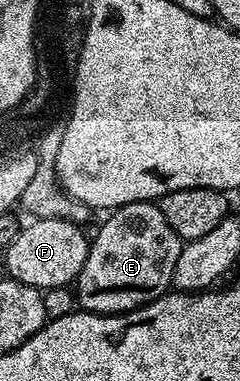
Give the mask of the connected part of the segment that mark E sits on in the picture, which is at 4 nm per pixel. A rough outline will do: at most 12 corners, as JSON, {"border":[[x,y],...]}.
{"border":[[157,202],[92,235],[76,303],[122,315],[171,290],[183,240]]}

